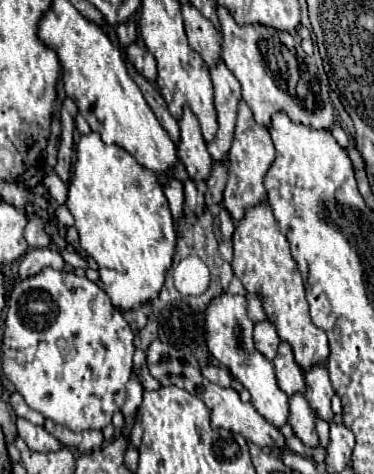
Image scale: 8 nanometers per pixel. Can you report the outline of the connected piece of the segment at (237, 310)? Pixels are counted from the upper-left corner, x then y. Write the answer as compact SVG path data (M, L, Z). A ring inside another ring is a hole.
M222 293L206 309L206 331L208 331L208 349L210 353L230 369L230 373L250 391L252 405L276 427L282 427L288 419L288 395L276 383L274 365L262 353L256 353L252 331L254 323L246 313L246 297Z

